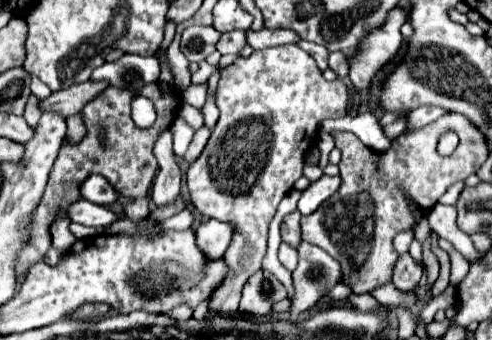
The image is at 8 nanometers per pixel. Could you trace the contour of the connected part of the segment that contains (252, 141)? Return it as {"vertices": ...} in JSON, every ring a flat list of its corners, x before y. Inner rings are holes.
{"vertices":[[279,45,263,51,253,51,251,57,239,57,219,77,215,103,221,117,205,145,201,157,187,171,187,185,191,203,205,217,229,221,235,225,235,235,225,251,229,273,221,287,213,293,209,303,209,315,237,315,241,289,247,279,259,271,267,251,269,223,277,211,281,199,293,189,293,183,303,175,305,153,317,143,317,127,323,119,337,119,347,113,349,91,341,79,325,81,311,55,297,45]]}

